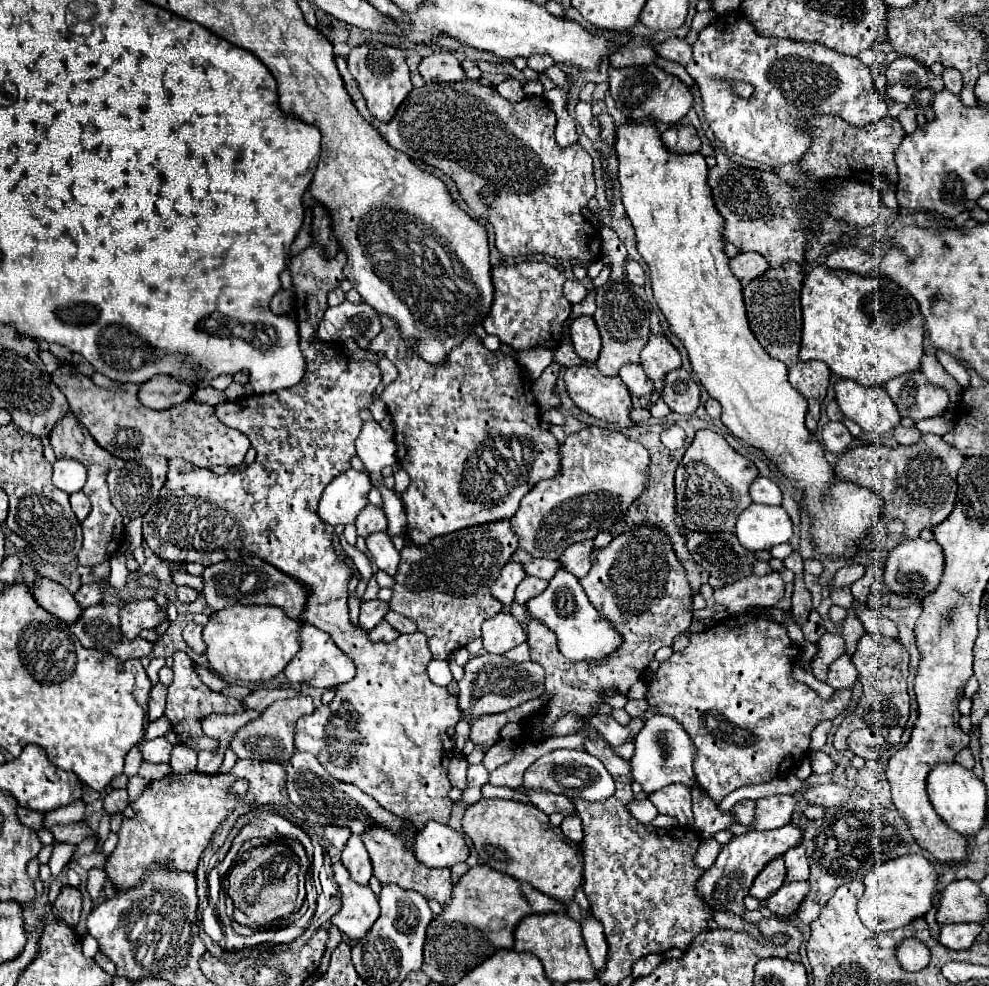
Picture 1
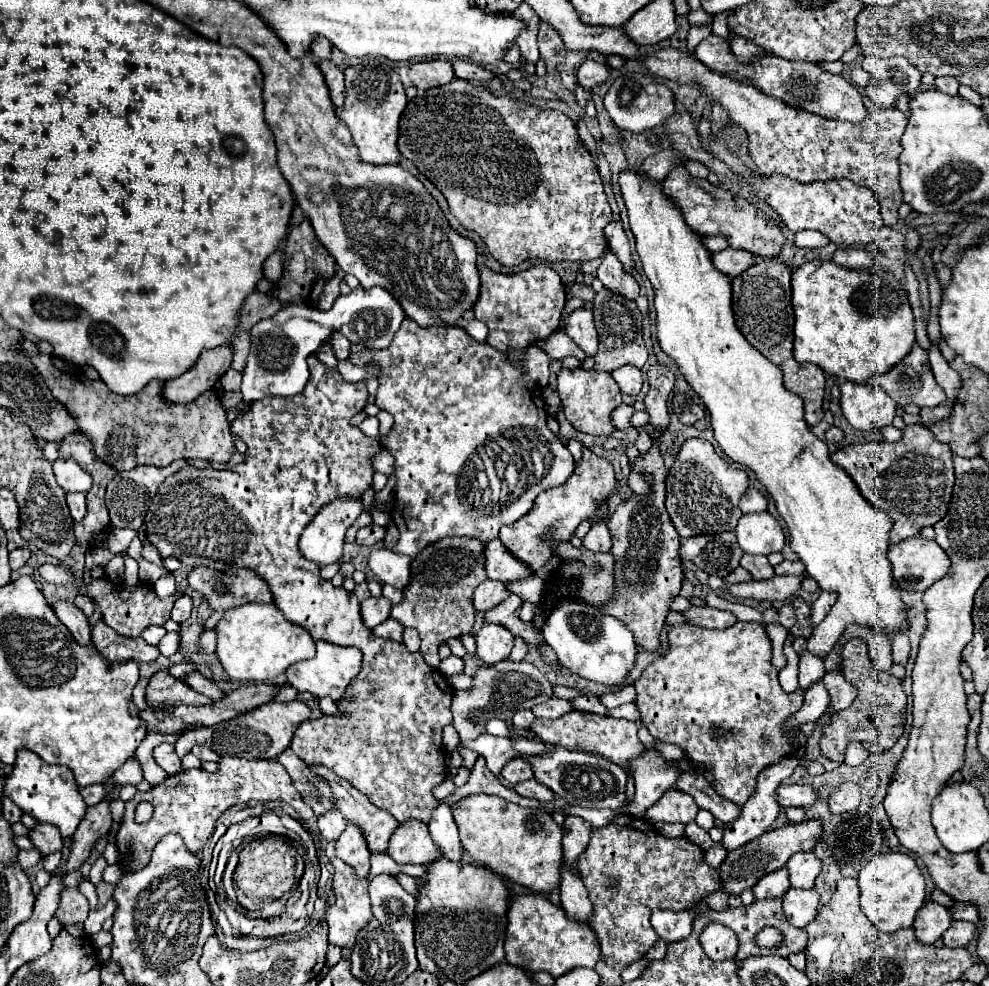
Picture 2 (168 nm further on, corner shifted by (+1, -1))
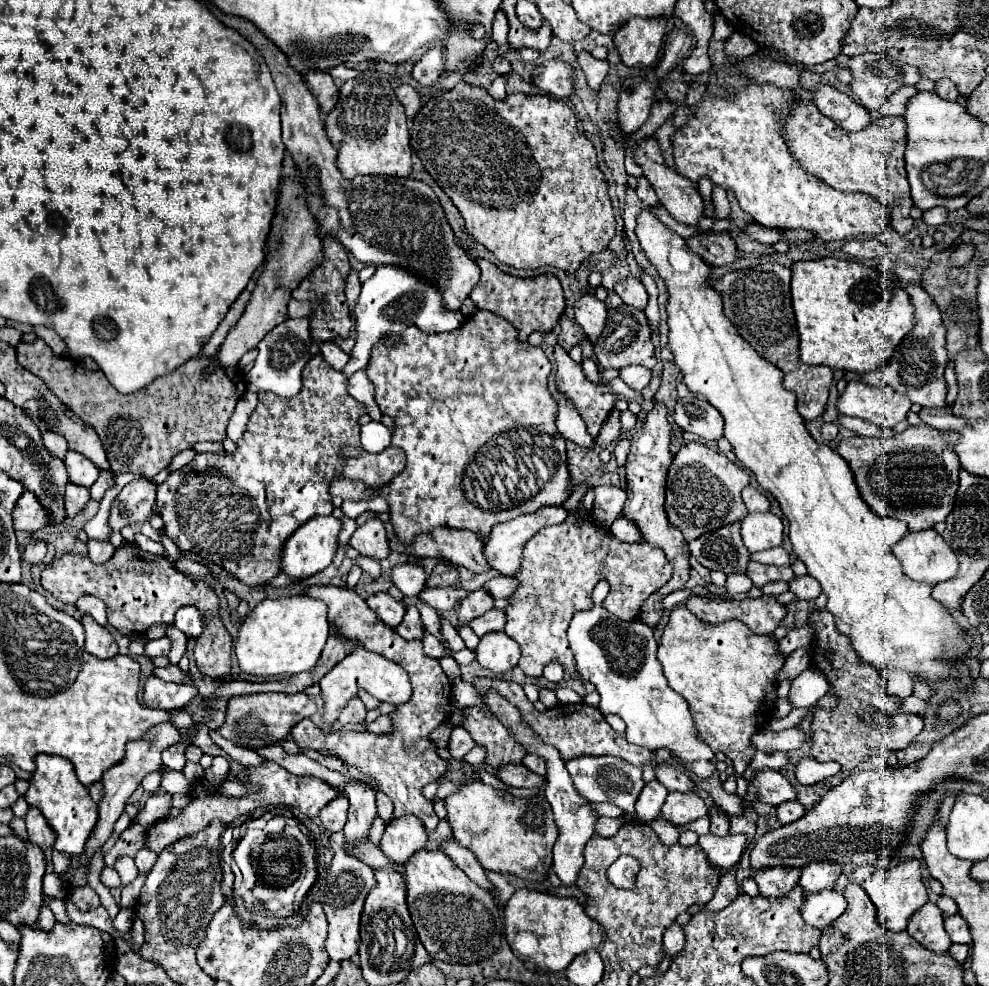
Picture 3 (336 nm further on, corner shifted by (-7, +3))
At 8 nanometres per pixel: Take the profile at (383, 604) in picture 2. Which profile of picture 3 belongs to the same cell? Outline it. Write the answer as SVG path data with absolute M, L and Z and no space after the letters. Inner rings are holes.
M386 592L374 594L374 596L366 598L366 602L372 608L372 612L376 612L378 620L384 622L386 626L396 628L402 622L406 606L402 602L398 602L398 600L394 600L390 594L386 594Z

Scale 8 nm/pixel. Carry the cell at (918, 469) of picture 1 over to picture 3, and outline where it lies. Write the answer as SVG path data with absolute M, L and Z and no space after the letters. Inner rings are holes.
M928 424L908 426L892 438L852 436L836 446L848 462L862 500L882 518L904 520L912 532L944 522L958 490L958 456Z

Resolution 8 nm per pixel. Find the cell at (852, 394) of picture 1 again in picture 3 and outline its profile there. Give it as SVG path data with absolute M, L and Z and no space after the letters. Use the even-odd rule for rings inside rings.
M850 380L836 402L840 414L868 420L880 428L892 428L902 422L910 406L912 402L904 394L888 386L870 386L862 380Z

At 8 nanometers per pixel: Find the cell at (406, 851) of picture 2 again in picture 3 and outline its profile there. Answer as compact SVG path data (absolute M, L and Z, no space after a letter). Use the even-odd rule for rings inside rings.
M416 816L392 818L380 838L380 850L396 864L404 864L416 850L428 842L426 828Z

